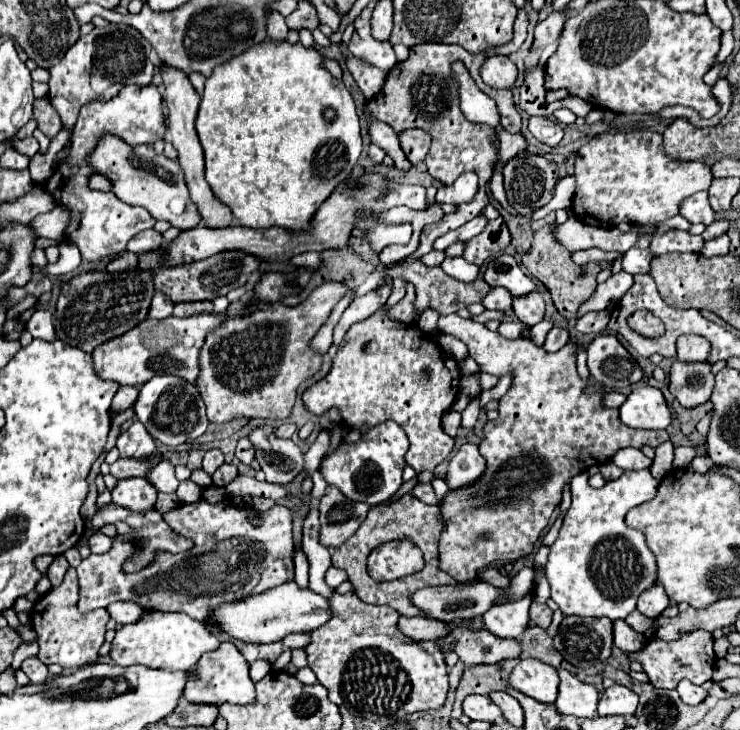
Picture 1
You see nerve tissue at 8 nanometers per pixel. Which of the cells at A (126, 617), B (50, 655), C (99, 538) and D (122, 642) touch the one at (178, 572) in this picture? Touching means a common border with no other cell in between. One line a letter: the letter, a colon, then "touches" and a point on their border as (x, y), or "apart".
A: touches (128, 600)
B: touches (79, 597)
C: touches (104, 552)
D: touches (180, 612)

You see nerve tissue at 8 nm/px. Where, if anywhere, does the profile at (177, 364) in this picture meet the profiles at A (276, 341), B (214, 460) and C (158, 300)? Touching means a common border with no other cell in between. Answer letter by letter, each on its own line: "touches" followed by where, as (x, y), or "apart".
A: touches (202, 347)
B: apart
C: touches (159, 318)

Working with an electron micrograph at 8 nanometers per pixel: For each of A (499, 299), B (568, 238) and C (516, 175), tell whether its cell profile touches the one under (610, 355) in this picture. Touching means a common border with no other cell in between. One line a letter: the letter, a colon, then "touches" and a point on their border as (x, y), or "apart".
A: apart
B: apart
C: apart

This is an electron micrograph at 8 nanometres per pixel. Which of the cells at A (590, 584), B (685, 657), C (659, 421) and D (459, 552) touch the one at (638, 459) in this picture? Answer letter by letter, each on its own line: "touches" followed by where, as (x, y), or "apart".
A: touches (637, 469)
B: apart
C: apart
D: touches (624, 447)

